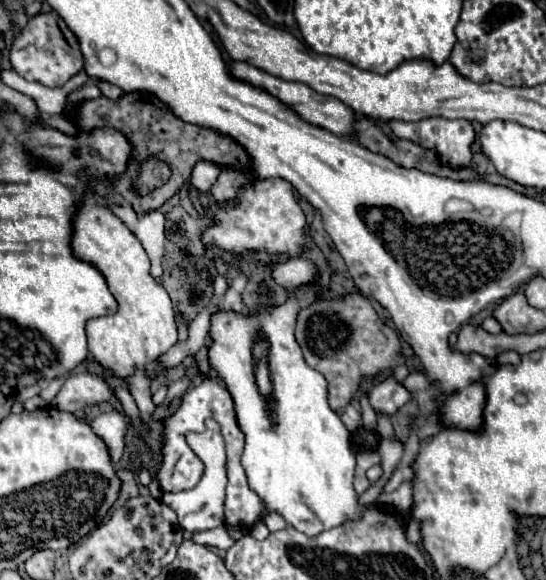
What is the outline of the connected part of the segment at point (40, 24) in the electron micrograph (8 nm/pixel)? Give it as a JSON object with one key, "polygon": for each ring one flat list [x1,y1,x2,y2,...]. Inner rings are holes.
{"polygon":[[55,11,41,13,29,19,29,23,19,31,19,35,15,35,9,49,9,61,13,69,19,71,19,75,27,75,29,81,37,81,45,87,61,87,73,73,77,73,83,67,79,43,67,29,67,25,63,23,61,27,61,23,63,19]]}

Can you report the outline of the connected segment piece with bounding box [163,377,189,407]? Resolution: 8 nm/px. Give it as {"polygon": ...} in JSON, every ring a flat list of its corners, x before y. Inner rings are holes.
{"polygon":[[183,377,183,379,179,379,179,381,171,381,171,383,169,383,167,397,165,397,163,405,165,405,165,407,169,407,175,399,179,399,179,397,187,391,187,385,189,385,189,379,187,379,187,377]]}

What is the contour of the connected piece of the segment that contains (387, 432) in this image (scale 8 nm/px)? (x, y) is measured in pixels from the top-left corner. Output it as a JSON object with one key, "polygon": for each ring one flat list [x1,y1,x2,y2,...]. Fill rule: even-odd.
{"polygon":[[377,411,377,421,379,421,379,435,381,437,393,437,393,427,391,427,389,415,383,411]]}

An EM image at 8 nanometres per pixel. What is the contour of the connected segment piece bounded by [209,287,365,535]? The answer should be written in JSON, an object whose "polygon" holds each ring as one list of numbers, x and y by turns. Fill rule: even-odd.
{"polygon":[[299,287,283,305,273,305,269,309,259,309,255,313,235,313,223,311,211,315,209,325,209,363,225,383,227,391,235,401,237,423,245,435,245,451,241,463,247,473,249,487,265,501,267,513,277,511,285,517,289,525,305,535,317,535,325,529,341,525,345,519,361,517,361,507,357,503,357,493,353,489,353,473,355,473,355,453,351,449,351,433,343,425,341,417,327,403,327,381,325,377,311,369,303,361,303,353,295,341,295,317,297,311,313,303,317,297,315,287],[255,343,267,343,267,365,269,377,273,383,271,401,265,401,259,395,255,383,255,365,253,365,253,347]]}

